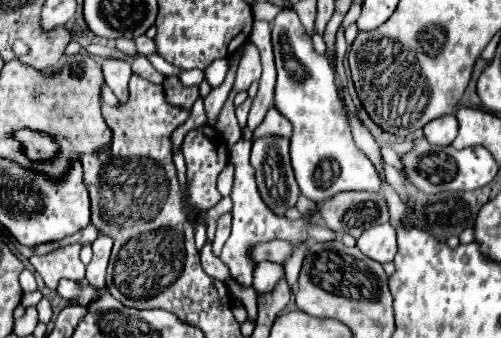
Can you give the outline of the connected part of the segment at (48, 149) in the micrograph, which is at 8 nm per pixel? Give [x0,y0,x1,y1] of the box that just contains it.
[17,130,57,160]

